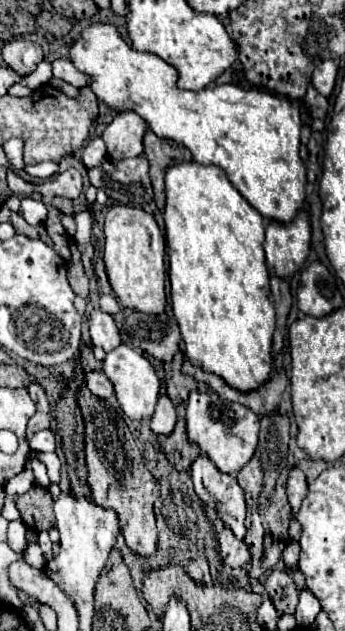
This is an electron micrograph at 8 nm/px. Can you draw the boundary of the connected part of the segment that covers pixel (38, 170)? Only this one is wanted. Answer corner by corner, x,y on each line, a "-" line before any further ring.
46,160
46,162
38,162
38,164
28,164
24,166
24,170
30,174
30,176
36,176
36,178
50,178
58,172
58,164
52,162
52,160

